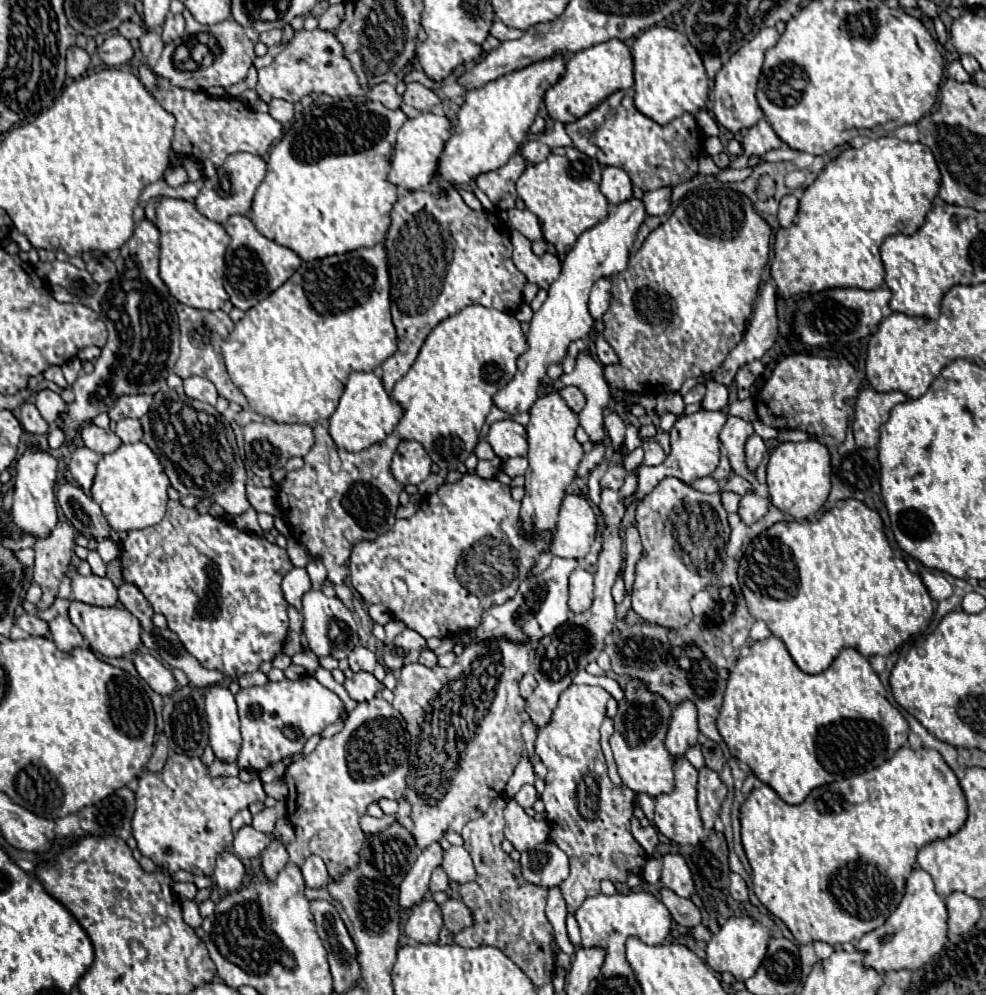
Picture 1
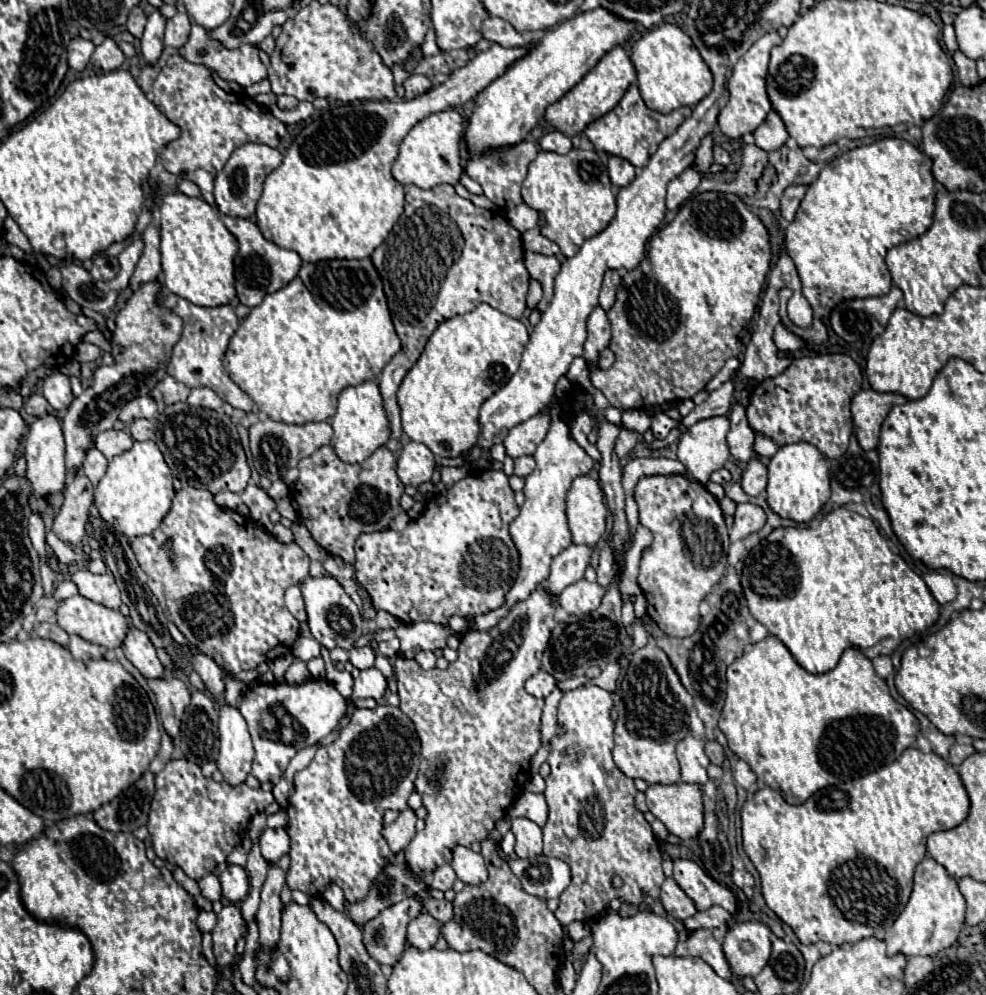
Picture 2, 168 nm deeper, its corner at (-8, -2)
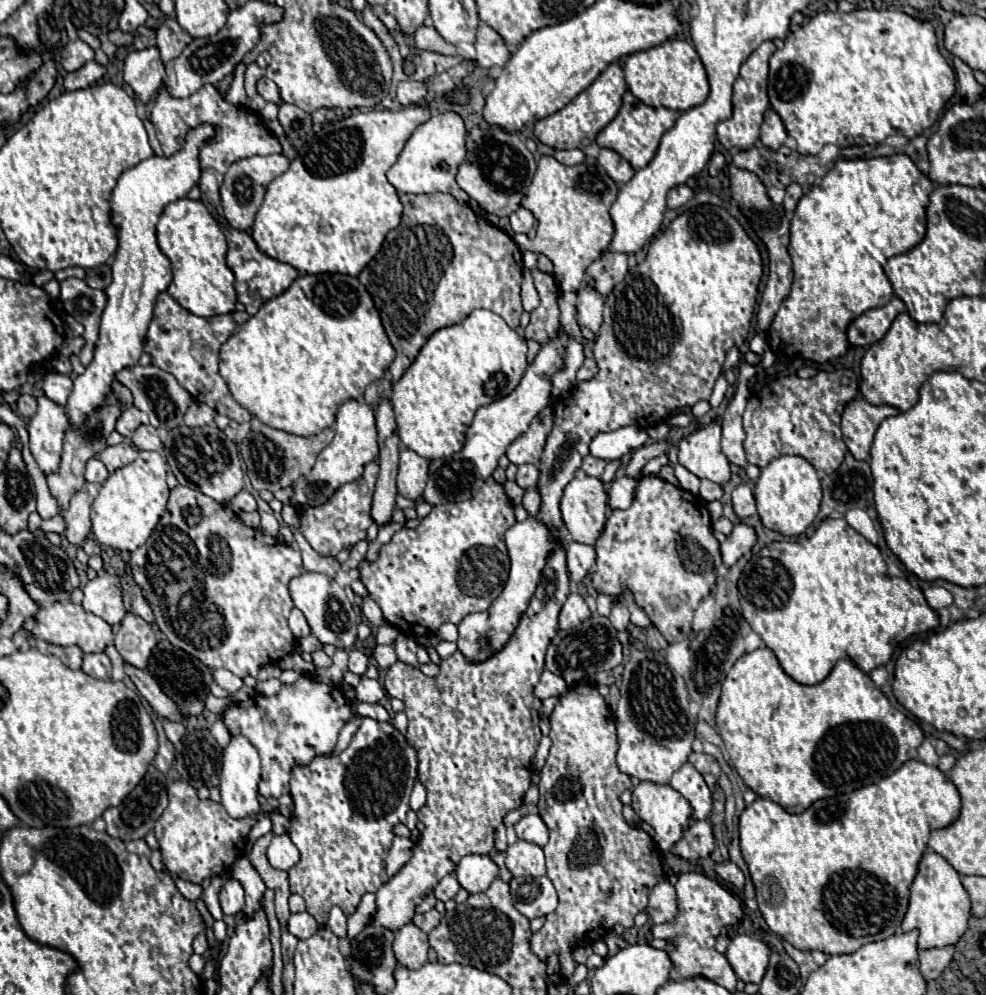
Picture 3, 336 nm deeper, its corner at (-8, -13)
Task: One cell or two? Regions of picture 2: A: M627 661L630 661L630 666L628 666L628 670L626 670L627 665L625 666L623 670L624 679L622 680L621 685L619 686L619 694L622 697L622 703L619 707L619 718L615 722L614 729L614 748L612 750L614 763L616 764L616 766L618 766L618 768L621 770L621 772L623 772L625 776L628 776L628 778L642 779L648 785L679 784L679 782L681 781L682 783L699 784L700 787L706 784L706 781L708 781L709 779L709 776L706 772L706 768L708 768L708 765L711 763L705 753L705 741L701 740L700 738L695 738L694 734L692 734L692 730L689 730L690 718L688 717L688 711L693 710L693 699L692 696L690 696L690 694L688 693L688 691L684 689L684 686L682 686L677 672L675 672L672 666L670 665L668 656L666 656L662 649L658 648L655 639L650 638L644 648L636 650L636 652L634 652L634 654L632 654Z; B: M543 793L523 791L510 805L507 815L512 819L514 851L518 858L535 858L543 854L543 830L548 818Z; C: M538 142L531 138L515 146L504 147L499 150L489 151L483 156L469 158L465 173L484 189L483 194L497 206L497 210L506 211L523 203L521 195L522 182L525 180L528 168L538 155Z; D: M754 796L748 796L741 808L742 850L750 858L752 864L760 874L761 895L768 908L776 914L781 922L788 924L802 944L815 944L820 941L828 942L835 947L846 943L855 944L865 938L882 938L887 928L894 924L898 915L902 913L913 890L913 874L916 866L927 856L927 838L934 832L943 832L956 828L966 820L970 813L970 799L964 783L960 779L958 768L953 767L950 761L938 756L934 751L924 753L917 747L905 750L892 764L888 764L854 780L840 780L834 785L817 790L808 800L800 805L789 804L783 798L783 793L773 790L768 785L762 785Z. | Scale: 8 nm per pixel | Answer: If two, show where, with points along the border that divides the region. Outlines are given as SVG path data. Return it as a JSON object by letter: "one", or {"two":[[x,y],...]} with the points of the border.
{"A":{"two":[[689,730],[674,748],[681,780]]},"B":{"two":[[512,819],[525,816],[541,827]]},"C":"one","D":"one"}

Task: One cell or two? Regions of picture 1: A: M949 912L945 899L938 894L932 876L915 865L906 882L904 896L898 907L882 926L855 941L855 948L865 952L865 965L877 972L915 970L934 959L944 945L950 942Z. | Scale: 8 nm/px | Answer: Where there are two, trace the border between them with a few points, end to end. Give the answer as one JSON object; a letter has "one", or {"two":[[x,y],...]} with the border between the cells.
{"A":"one"}

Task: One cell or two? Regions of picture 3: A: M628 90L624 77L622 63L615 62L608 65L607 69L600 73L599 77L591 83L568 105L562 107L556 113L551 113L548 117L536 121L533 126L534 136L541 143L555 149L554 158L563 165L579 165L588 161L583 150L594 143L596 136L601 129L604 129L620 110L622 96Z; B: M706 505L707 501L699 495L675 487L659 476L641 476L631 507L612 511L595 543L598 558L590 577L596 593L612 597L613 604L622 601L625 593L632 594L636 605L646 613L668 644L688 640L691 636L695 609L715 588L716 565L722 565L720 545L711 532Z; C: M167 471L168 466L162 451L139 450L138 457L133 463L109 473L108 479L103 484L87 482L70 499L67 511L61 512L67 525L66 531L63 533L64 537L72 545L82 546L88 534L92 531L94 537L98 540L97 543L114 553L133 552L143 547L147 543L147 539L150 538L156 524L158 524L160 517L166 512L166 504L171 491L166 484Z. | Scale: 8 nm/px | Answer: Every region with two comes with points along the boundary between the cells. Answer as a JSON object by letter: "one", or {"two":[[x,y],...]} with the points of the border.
{"A":{"two":[[555,150],[570,148],[580,148],[582,150]]},"B":"one","C":{"two":[[101,484],[90,506],[91,530]]}}

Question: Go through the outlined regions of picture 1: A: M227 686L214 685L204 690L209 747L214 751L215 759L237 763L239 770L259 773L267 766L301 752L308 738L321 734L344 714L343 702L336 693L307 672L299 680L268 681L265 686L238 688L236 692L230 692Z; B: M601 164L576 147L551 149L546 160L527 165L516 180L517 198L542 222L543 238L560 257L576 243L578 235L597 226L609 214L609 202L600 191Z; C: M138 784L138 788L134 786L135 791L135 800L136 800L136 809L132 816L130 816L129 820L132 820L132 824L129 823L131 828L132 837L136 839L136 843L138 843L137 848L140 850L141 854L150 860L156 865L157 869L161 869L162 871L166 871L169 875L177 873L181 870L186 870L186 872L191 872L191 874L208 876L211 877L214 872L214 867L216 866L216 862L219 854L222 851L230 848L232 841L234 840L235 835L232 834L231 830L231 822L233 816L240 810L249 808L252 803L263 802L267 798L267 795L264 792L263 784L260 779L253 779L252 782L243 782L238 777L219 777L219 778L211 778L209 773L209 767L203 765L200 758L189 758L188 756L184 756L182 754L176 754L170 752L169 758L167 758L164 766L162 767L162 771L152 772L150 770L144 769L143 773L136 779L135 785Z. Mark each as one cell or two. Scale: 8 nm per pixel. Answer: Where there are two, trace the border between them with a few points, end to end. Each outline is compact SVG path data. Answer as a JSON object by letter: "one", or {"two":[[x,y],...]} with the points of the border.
{"A":{"two":[[234,692],[240,737],[242,739],[236,757],[237,762]]},"B":"one","C":"one"}

